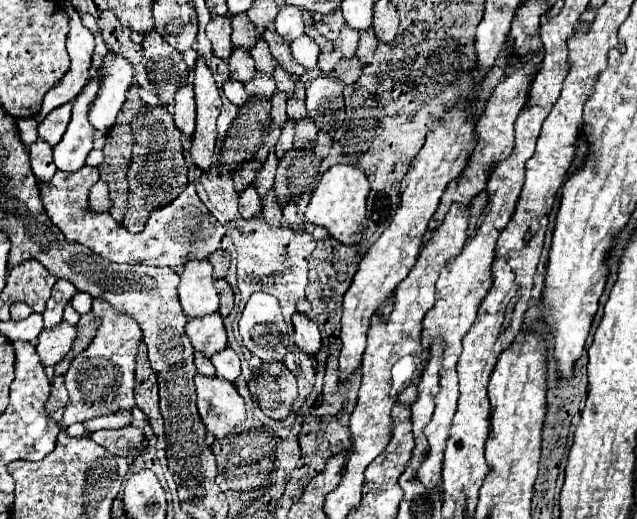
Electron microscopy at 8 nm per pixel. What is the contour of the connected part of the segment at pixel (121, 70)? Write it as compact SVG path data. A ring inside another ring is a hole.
M107 50L95 66L95 76L99 78L99 92L89 106L89 122L95 130L109 132L121 104L125 102L127 90L135 82L133 64L125 56Z

